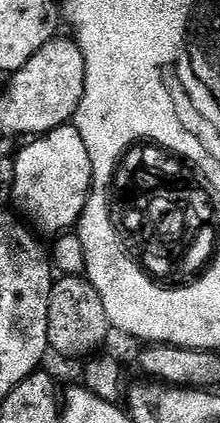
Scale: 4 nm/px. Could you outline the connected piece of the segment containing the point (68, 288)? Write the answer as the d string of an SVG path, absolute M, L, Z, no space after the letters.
M62 276L59 277L53 286L52 294L49 295L49 316L48 316L48 338L49 349L64 358L82 358L93 355L96 349L111 332L112 325L104 308L104 302L97 294L95 287L92 286L88 279L80 276Z

